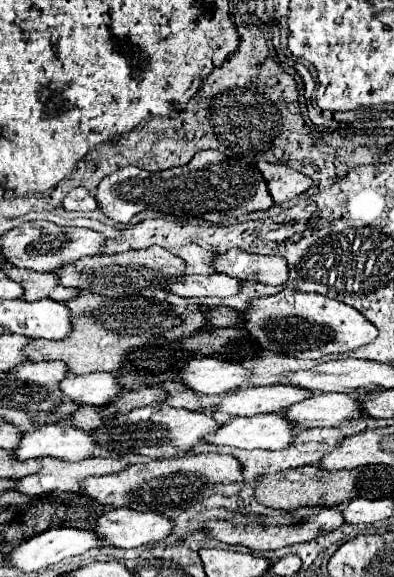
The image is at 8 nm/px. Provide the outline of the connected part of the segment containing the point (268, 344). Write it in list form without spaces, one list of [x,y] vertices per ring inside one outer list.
[[[282,290],[276,296],[256,298],[250,308],[244,310],[244,328],[260,342],[262,348],[272,352],[282,352],[296,358],[322,358],[326,354],[344,354],[366,342],[372,342],[378,336],[376,326],[356,312],[354,306],[344,302],[320,296],[306,294],[296,290]]]

